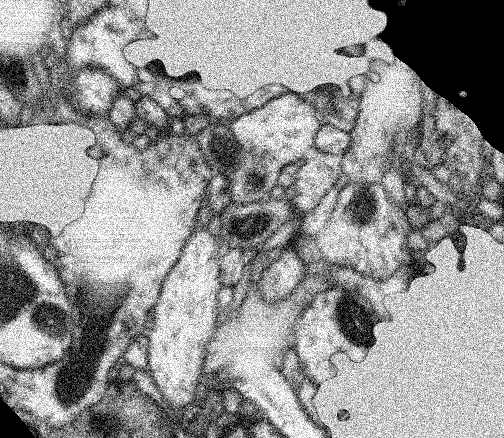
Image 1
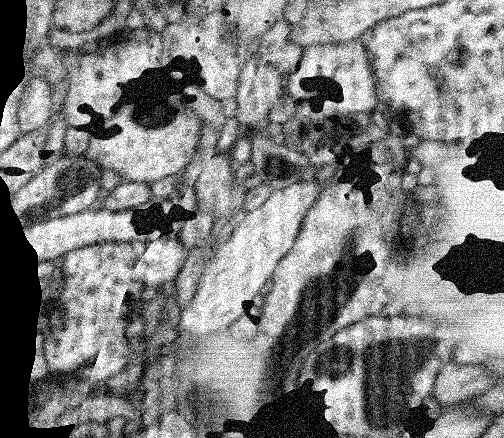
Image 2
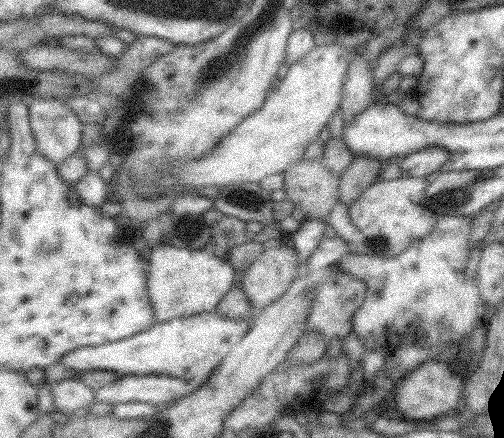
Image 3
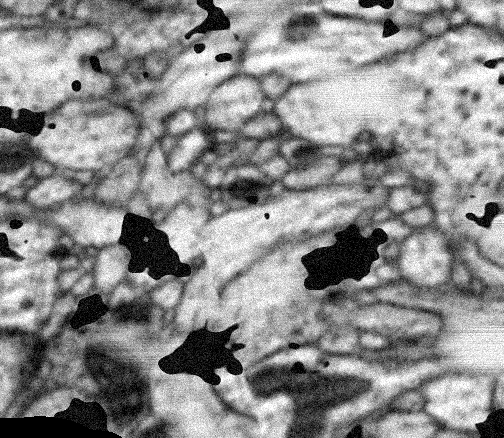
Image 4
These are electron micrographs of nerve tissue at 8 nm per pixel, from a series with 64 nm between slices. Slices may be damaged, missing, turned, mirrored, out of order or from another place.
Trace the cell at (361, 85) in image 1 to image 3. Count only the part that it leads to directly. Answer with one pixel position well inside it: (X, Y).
(158, 389)

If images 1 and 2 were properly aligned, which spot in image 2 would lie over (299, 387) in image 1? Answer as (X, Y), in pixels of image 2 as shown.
(142, 197)

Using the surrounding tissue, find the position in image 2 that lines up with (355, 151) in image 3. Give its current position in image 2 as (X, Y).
(182, 244)

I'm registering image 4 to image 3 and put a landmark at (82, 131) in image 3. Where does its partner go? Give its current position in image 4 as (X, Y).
(397, 250)

